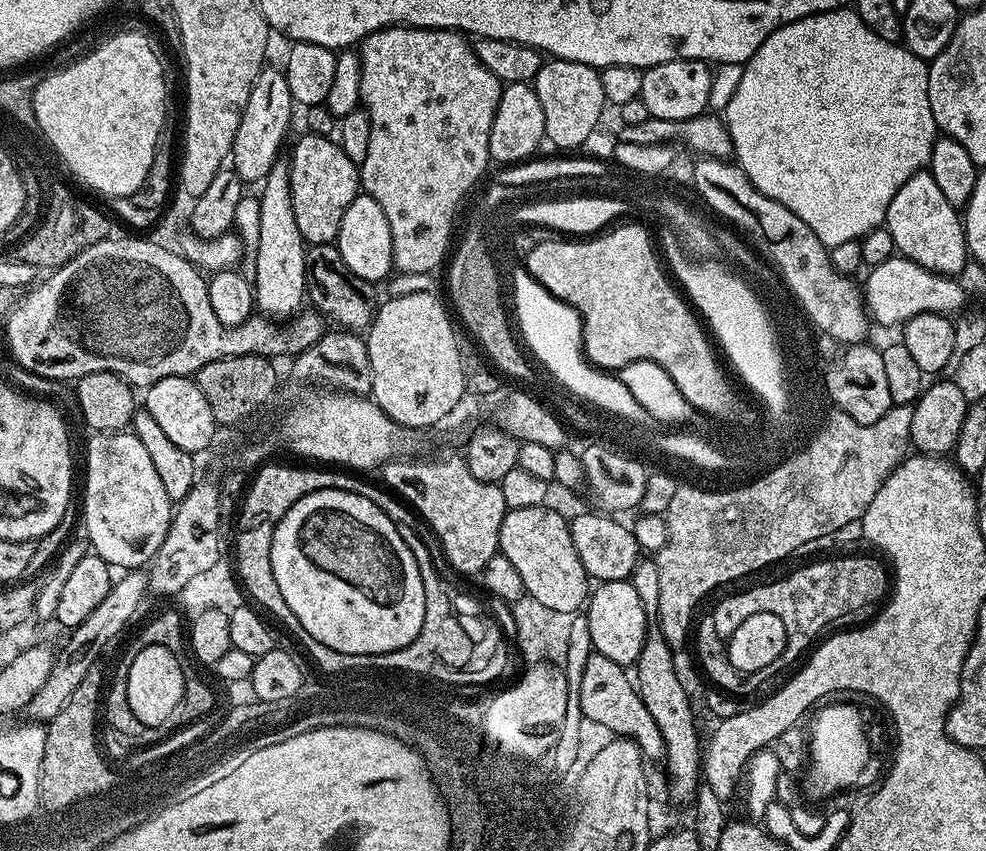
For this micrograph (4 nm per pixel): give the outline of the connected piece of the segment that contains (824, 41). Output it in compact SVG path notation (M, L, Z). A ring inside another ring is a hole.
M845 6L782 25L774 30L774 34L770 34L770 38L766 38L766 42L762 42L762 46L758 46L758 50L754 50L752 57L743 66L738 90L735 90L734 96L722 111L722 123L731 151L736 151L735 163L739 164L746 178L758 191L766 194L766 198L798 214L798 218L802 218L802 222L806 222L806 226L810 226L810 230L814 230L814 234L818 234L818 238L829 249L842 242L860 240L870 230L881 227L887 221L888 207L894 194L902 190L902 186L911 176L927 169L934 142L938 138L928 93L929 61L915 56L903 43L880 37L862 22L856 11Z

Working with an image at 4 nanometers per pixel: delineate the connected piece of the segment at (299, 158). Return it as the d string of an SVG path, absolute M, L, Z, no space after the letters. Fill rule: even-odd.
M304 134L292 148L288 160L290 198L294 202L294 222L302 230L302 238L309 245L333 243L342 226L346 206L354 202L361 191L358 165L350 162L335 139Z

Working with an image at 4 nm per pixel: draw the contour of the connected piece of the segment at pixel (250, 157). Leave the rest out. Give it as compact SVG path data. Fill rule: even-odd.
M265 67L250 90L246 110L242 110L242 122L238 122L238 134L234 134L232 143L230 167L245 185L259 185L276 164L281 155L284 135L292 124L292 108L294 109L294 101L283 71L279 67Z

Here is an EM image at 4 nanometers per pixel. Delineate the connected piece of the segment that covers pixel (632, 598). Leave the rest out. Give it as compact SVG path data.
M631 579L597 583L586 601L586 615L594 652L605 655L616 664L635 665L642 654L642 646L648 639L650 614L642 606L642 598L638 598L638 590Z

